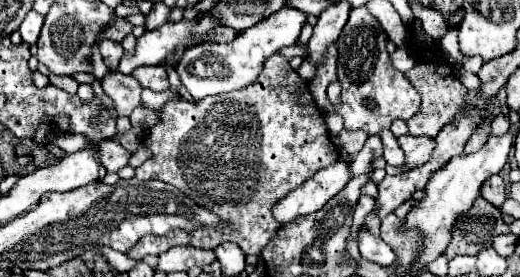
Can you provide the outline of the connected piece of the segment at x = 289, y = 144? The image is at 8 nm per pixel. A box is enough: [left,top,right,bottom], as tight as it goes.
[128,53,340,259]

